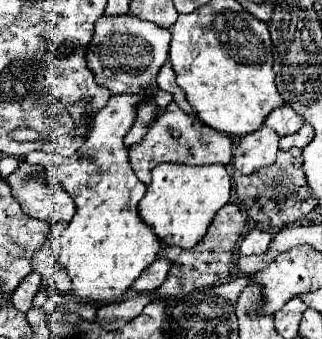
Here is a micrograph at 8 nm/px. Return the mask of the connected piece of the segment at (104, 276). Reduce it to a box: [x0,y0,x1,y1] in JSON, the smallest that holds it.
[25,90,161,304]

